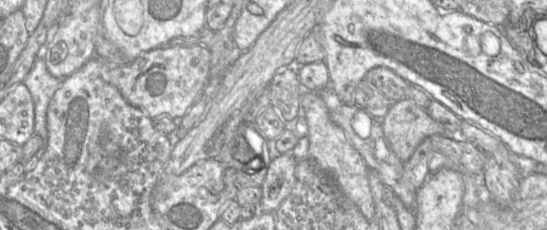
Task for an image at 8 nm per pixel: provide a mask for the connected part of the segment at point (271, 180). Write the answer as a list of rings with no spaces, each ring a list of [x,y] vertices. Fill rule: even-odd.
[[[292,152],[282,153],[271,160],[260,186],[262,198],[259,207],[262,212],[273,213],[289,196],[295,184],[296,163]]]

